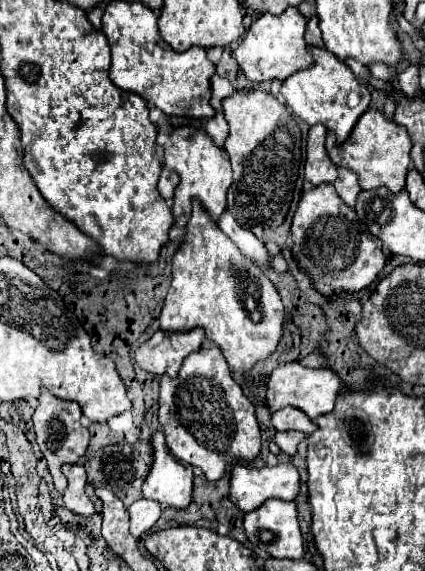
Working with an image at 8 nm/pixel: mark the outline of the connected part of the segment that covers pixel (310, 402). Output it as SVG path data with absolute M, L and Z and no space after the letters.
M299 361L293 363L285 363L281 367L277 367L271 377L269 377L269 387L267 387L267 405L271 411L277 411L281 407L293 405L299 407L301 411L305 411L305 415L309 415L311 419L331 413L333 405L339 397L343 383L339 379L339 375L335 371L331 371L329 367L319 367L319 369L311 369L301 365Z

